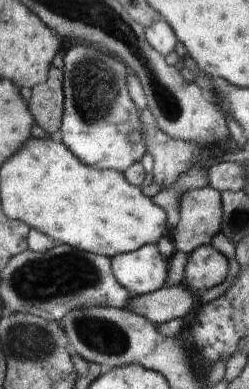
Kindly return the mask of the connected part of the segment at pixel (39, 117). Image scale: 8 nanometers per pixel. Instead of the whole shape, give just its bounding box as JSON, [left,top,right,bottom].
[28,65,64,134]

